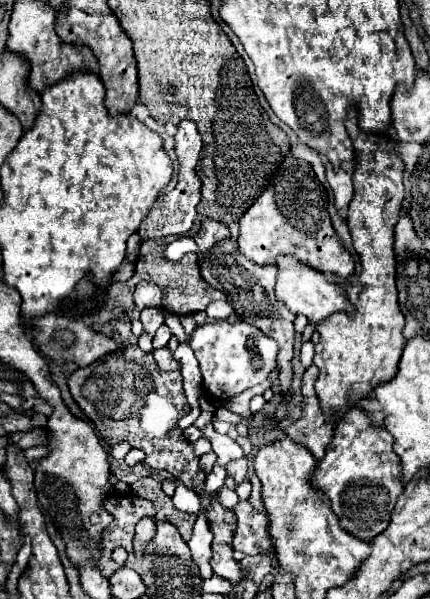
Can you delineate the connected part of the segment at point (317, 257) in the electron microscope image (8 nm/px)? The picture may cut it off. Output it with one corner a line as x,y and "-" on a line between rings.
285,158
281,168
273,174
273,180
265,192
253,202
253,206
239,220
239,252
255,264
275,264
277,256
293,256
303,260
311,268
333,274
337,282
353,276
353,260
343,248
335,230
331,228
327,212
327,190
317,180
309,162
297,158

